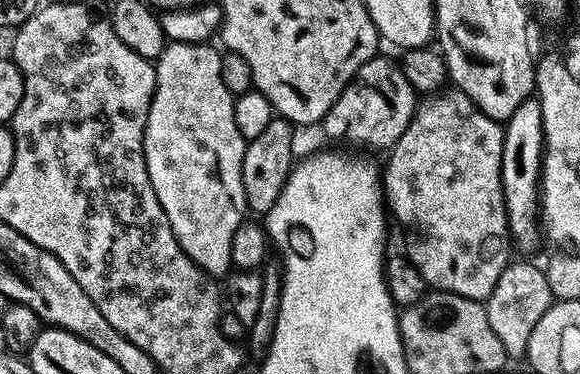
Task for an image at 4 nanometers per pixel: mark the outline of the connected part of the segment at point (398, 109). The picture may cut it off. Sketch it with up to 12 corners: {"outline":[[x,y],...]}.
{"outline":[[377,54],[323,117],[331,140],[391,148],[418,93]]}

